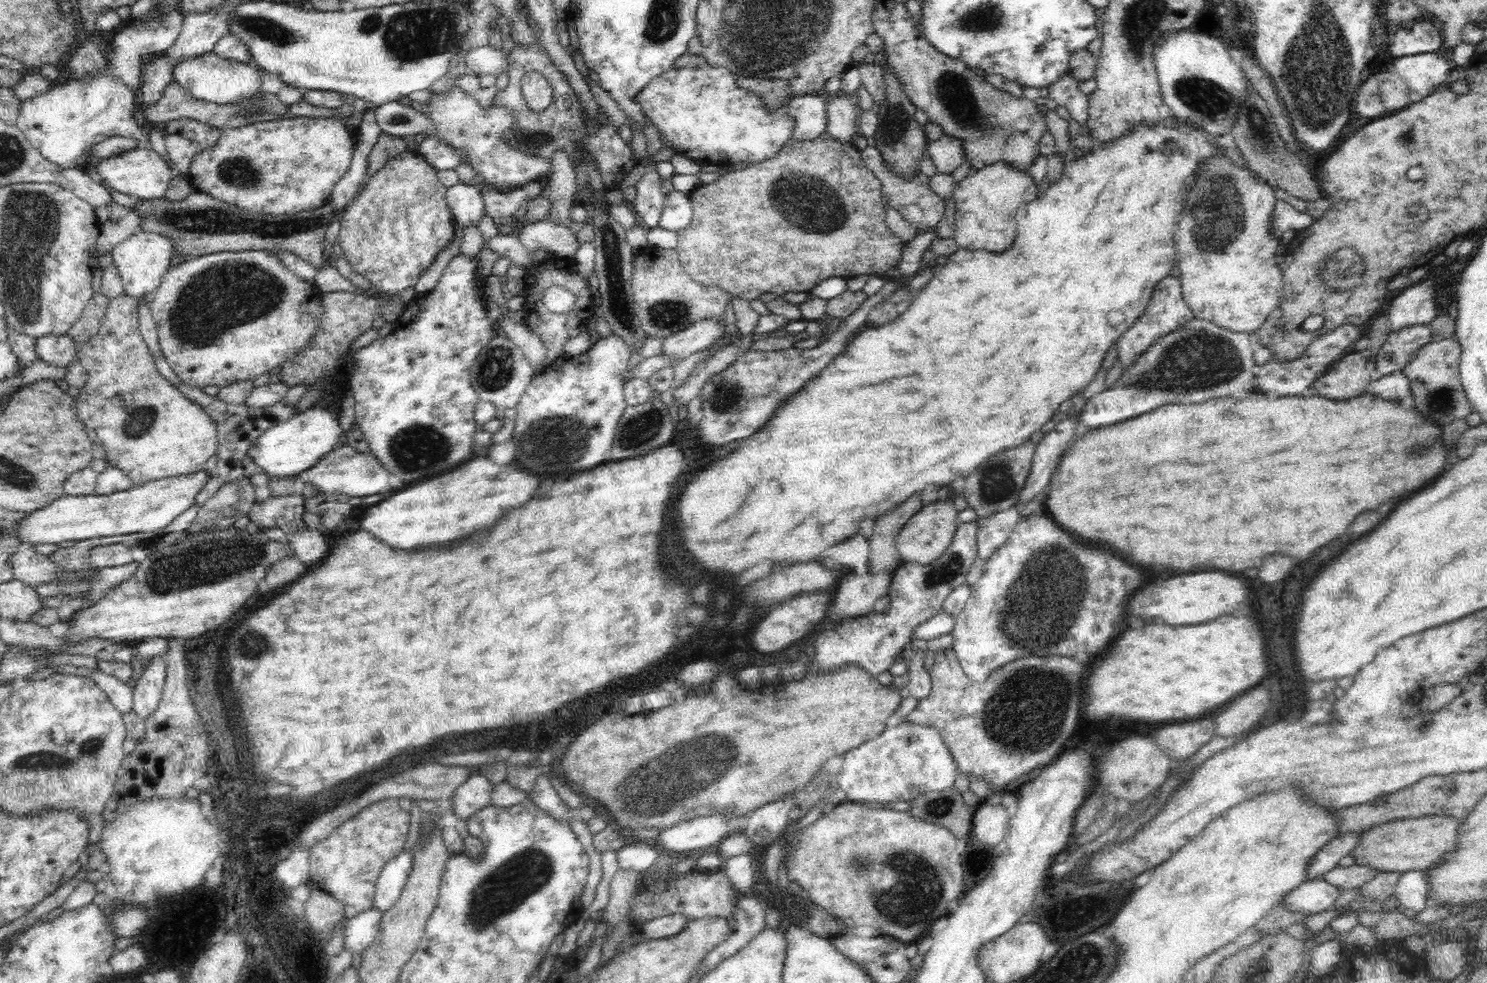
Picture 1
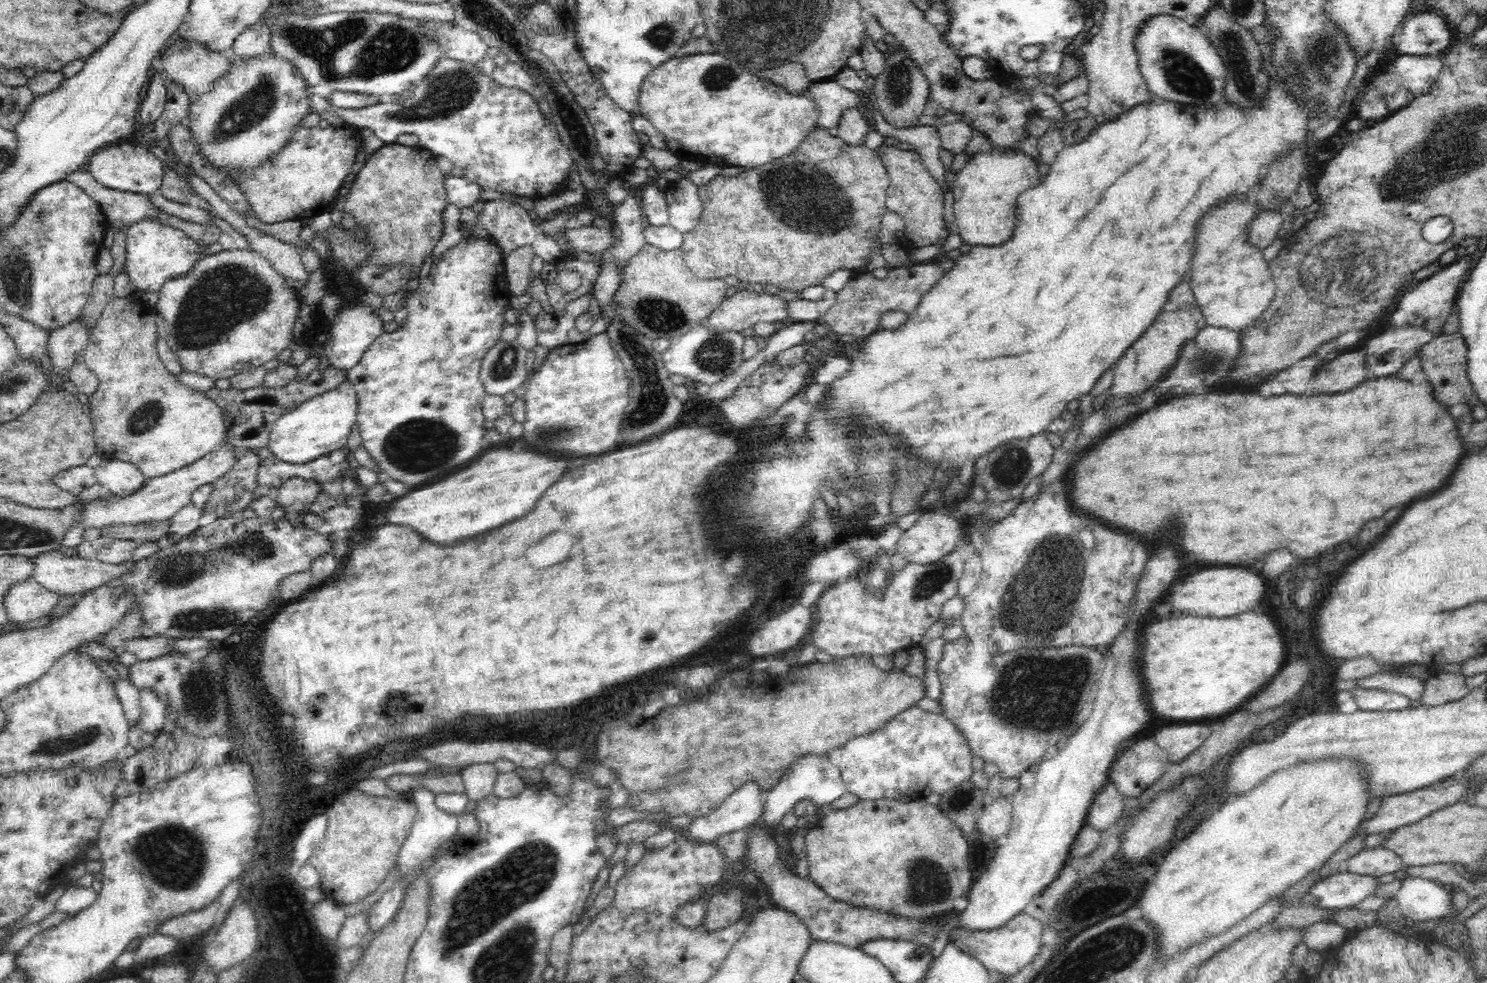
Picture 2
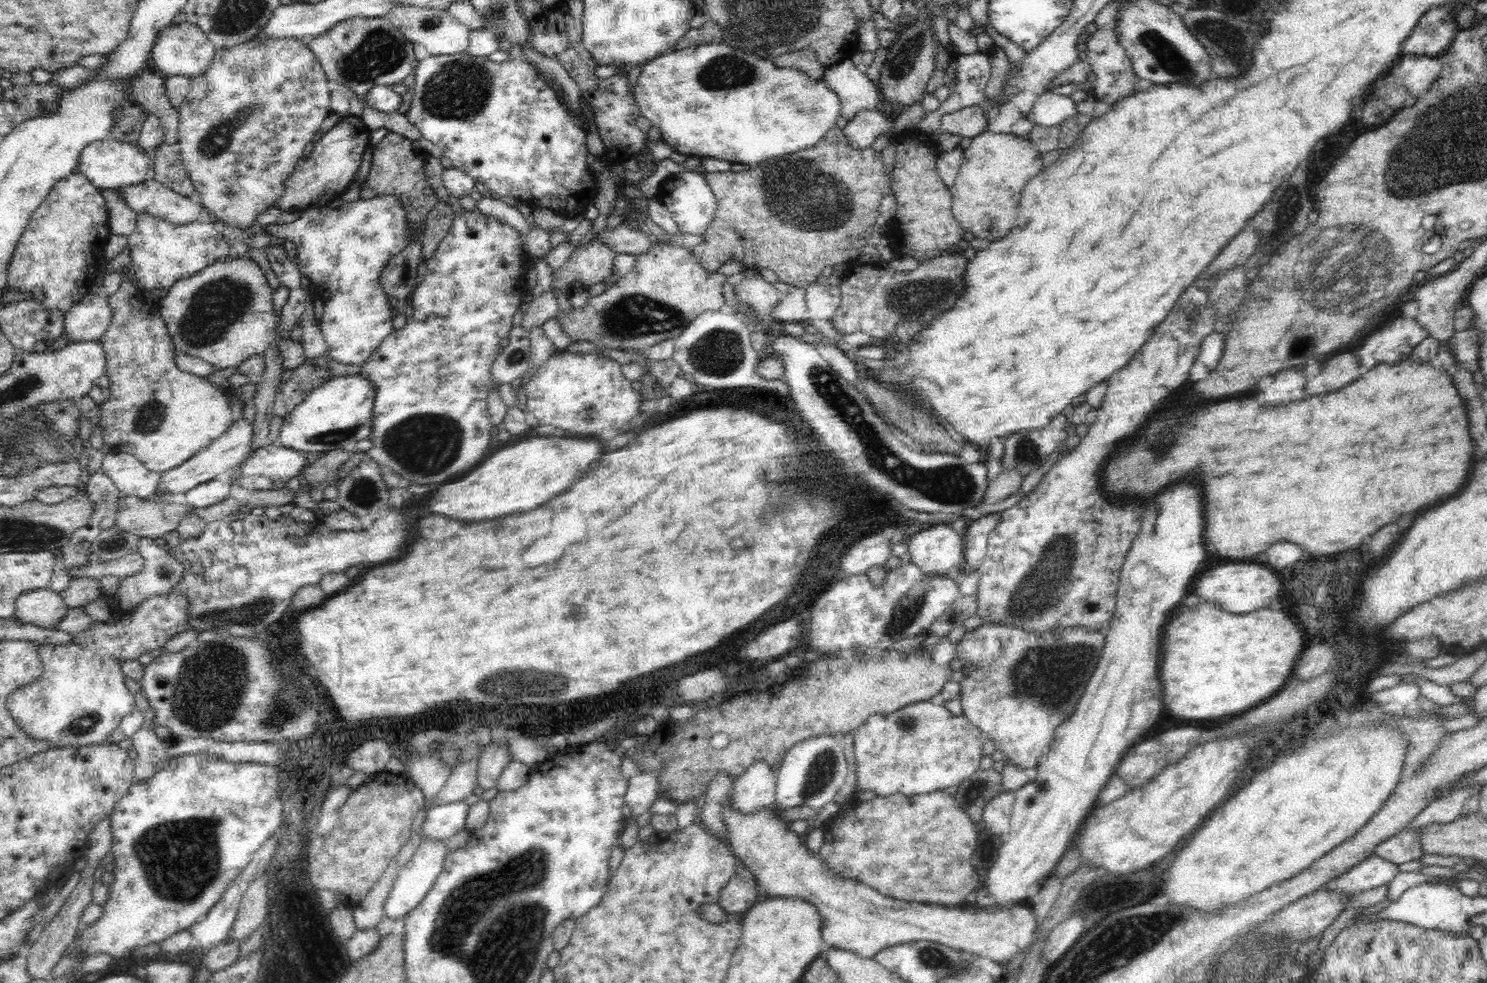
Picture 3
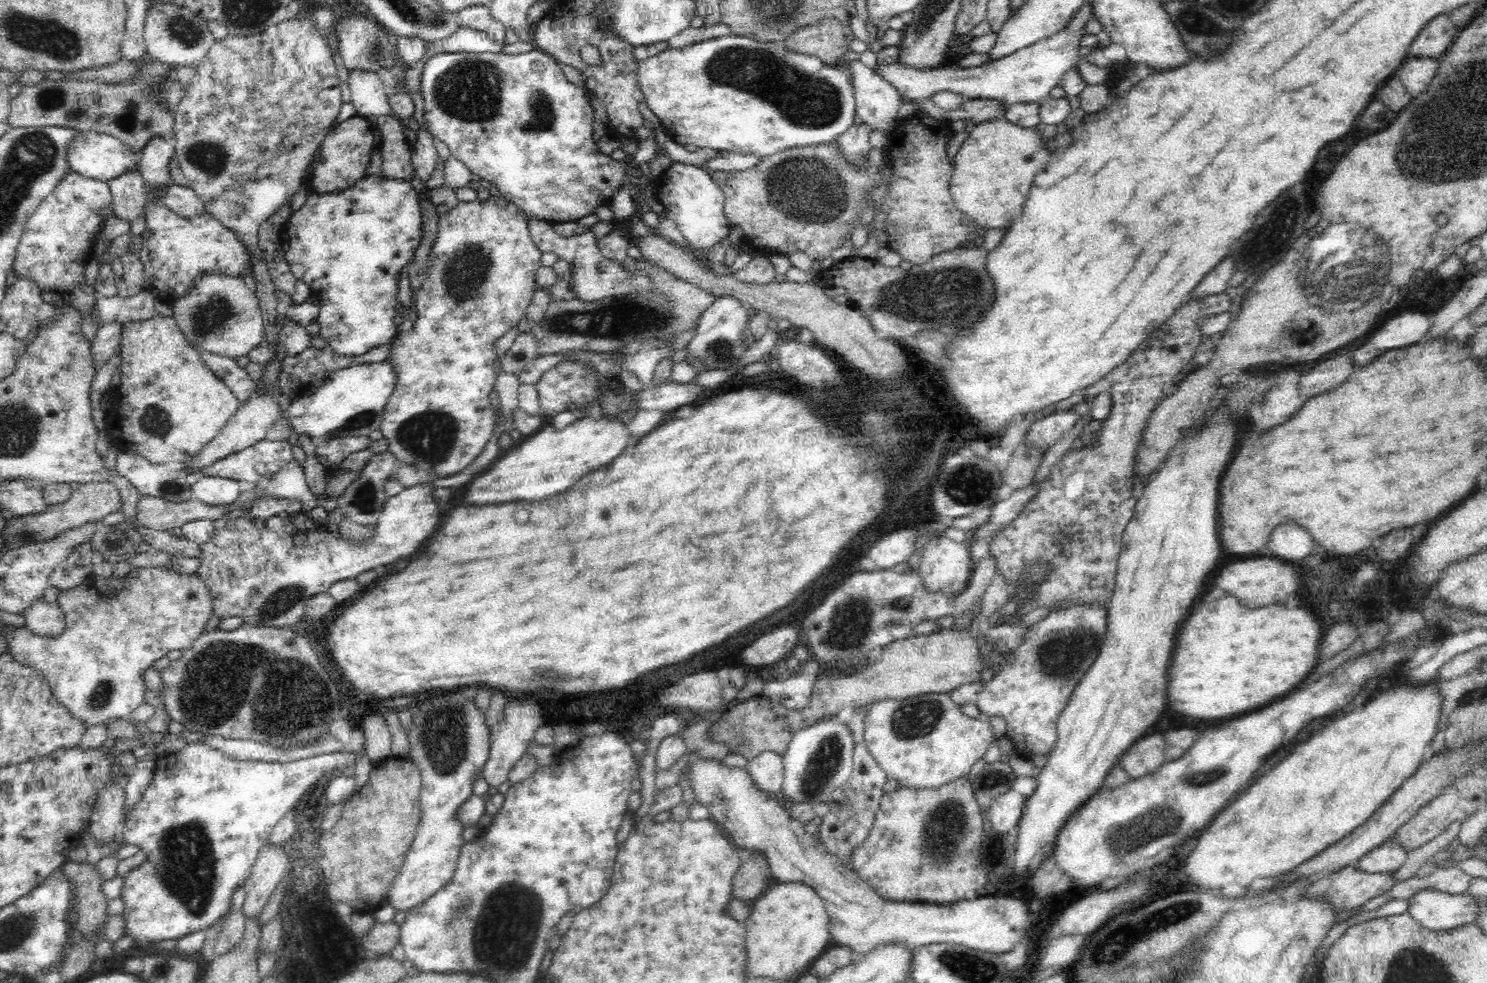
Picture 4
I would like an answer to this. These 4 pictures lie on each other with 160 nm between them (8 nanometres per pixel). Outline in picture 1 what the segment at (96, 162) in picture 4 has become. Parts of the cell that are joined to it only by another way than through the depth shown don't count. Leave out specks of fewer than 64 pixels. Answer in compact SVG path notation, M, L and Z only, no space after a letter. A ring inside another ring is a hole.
M137 148L100 160L96 169L102 179L118 193L144 201L165 199L166 190L173 178L170 164L153 149Z

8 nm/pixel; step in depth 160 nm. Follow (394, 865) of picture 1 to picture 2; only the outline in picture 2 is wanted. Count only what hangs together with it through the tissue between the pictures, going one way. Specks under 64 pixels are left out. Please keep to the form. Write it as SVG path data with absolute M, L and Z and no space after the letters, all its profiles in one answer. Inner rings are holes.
M418 786L418 788L412 790L412 794L417 812L411 833L404 841L404 844L401 846L395 858L396 868L398 868L398 878L396 878L395 884L401 879L406 879L409 875L412 875L412 872L418 868L418 864L420 864L424 858L432 856L436 849L442 846L446 840L452 838L457 832L459 825L458 815L448 814L436 806L435 794L431 790L426 790L426 788Z

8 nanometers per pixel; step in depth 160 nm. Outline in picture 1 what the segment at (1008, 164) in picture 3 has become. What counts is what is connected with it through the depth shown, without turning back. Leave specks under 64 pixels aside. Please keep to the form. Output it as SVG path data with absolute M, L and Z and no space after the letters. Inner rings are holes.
M996 162L976 170L955 184L954 240L959 249L986 250L1002 253L1014 244L1017 235L1017 210L1024 202L1038 197L1038 188L1026 170L1018 170L1005 162Z

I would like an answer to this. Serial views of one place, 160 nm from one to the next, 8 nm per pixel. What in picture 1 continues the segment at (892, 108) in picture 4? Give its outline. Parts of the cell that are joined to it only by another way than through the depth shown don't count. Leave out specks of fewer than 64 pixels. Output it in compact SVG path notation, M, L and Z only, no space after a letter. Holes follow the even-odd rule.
M825 92L794 96L780 107L782 115L792 116L794 132L790 136L794 141L815 140L828 128L828 98Z

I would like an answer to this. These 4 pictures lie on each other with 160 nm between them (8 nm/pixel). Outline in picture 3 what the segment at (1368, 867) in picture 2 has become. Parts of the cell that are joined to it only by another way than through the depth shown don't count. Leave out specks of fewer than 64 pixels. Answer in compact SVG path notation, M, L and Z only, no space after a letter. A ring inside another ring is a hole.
M1404 828L1390 838L1387 838L1384 842L1377 844L1374 847L1373 854L1398 865L1419 859L1423 854L1419 841L1420 835L1421 828Z

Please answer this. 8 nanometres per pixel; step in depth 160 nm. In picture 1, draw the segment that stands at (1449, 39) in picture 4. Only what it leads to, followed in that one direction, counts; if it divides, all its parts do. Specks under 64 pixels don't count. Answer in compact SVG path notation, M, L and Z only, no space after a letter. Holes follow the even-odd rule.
M1430 19L1413 20L1397 30L1390 46L1394 58L1436 52L1442 46L1441 29Z

